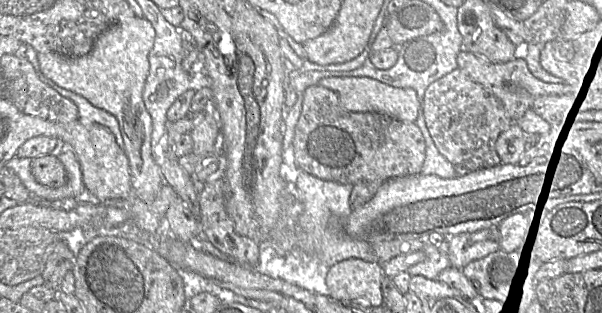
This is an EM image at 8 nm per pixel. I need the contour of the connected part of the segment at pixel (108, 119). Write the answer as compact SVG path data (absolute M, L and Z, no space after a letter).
M55 83L54 90L56 90L59 94L70 99L72 102L76 104L79 112L78 119L105 126L115 136L117 144L121 148L123 148L123 140L120 132L119 123L114 115L101 108L95 107L83 96L67 89L64 89L63 91L62 87L61 89L59 89L56 87L56 85L57 84Z

